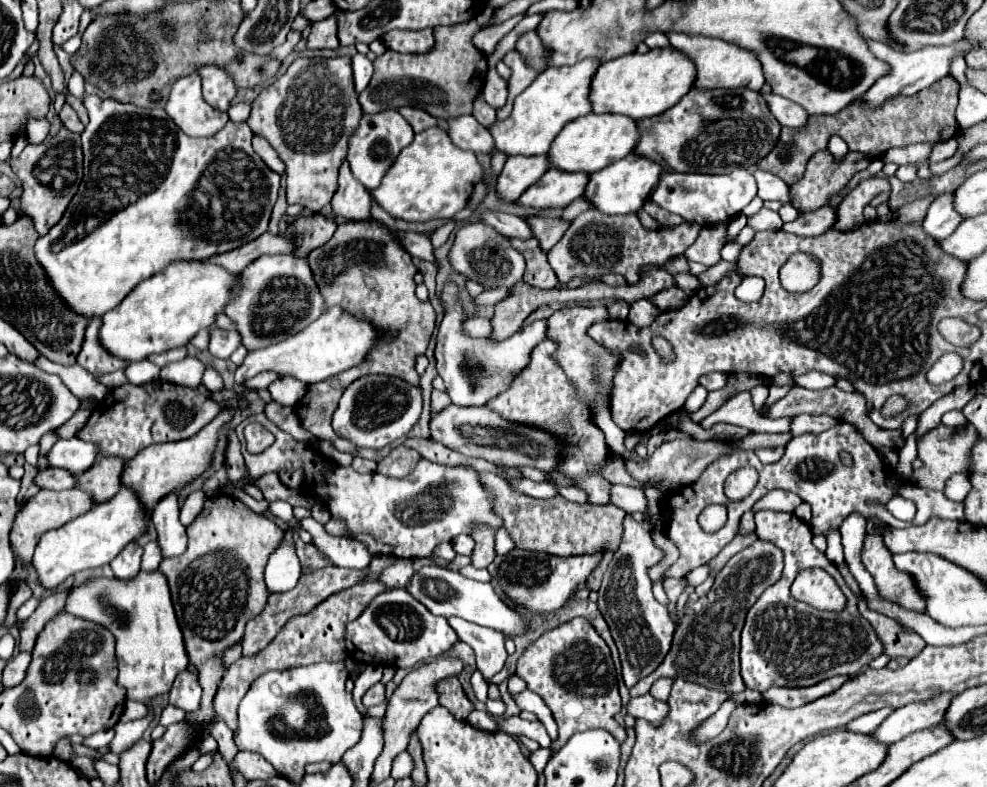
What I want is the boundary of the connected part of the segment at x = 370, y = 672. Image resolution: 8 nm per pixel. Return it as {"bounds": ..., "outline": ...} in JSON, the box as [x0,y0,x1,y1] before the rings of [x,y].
{"bounds":[352,664,382,714],"outline":[[[368,664],[362,672],[360,672],[360,676],[358,676],[358,680],[354,682],[354,690],[352,690],[352,694],[354,694],[354,702],[358,704],[358,710],[362,712],[362,714],[366,714],[366,708],[360,704],[360,696],[370,688],[370,686],[374,686],[376,682],[380,682],[380,678],[382,678],[382,664]]]}

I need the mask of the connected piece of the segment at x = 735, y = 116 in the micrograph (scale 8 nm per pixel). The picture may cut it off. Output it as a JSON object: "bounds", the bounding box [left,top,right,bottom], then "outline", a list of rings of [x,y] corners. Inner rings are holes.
{"bounds":[634,88,780,174],"outline":[[[692,88],[678,104],[668,108],[666,112],[650,118],[636,120],[638,142],[634,146],[634,154],[644,156],[658,166],[678,168],[672,172],[698,172],[698,174],[726,174],[734,168],[754,168],[758,160],[762,160],[778,142],[780,124],[774,120],[760,92],[748,92],[746,88],[738,90],[696,90]],[[730,98],[738,98],[740,104],[732,106]]]}

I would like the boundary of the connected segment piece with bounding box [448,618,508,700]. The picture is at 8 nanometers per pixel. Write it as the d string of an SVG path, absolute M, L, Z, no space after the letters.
M450 618L448 622L456 630L458 638L474 648L478 670L482 672L484 680L489 682L488 697L496 700L501 699L498 686L491 683L490 678L502 670L506 656L508 656L506 648L504 648L504 640L506 640L504 634L494 628L478 626L468 620L462 620L462 618Z

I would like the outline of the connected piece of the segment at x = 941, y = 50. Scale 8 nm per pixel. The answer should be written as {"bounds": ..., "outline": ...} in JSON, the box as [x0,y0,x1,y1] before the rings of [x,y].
{"bounds":[862,39,970,108],"outline":[[[865,39],[870,50],[876,54],[880,60],[886,60],[890,64],[890,74],[882,76],[880,80],[874,82],[874,86],[862,96],[866,100],[866,104],[870,108],[876,108],[882,104],[882,100],[886,98],[892,98],[892,96],[898,96],[898,94],[904,94],[904,96],[910,96],[910,94],[916,94],[920,92],[922,88],[928,88],[930,84],[934,84],[936,80],[940,80],[942,76],[948,74],[948,64],[950,64],[950,58],[954,54],[968,54],[970,52],[970,44],[966,40],[958,42],[958,44],[952,44],[952,46],[938,46],[938,48],[922,48],[918,52],[912,52],[912,54],[900,54],[900,52],[894,52],[890,50],[888,46],[884,46],[882,42],[876,42],[876,40]]]}

